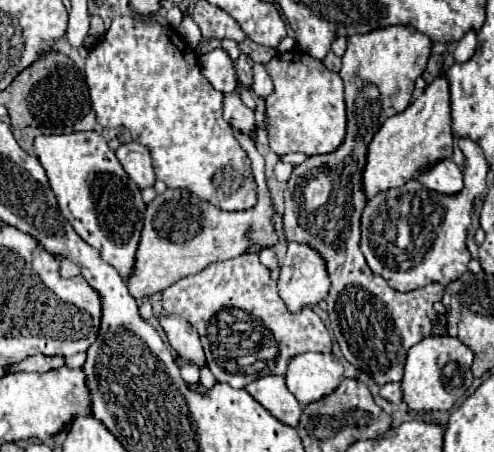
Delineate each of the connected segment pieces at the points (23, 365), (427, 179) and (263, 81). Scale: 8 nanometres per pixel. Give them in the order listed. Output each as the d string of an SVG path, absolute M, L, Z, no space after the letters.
M36 354L30 356L18 364L14 364L10 368L10 372L46 372L52 368L60 368L64 366L64 356L44 356L44 354Z
M442 160L436 166L432 166L424 176L418 178L420 184L424 184L430 190L436 190L440 194L458 194L464 188L462 170L452 160Z
M254 64L252 68L253 72L253 91L258 94L258 96L262 96L262 98L266 98L272 90L274 90L274 86L272 86L272 80L270 80L270 76L268 76L268 72L266 72L266 68L264 68L264 64Z

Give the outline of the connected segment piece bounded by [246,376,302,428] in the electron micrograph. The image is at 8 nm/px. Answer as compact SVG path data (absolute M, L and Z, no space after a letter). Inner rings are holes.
M264 376L246 386L246 392L260 402L274 418L288 426L298 426L300 422L300 402L288 392L284 376Z

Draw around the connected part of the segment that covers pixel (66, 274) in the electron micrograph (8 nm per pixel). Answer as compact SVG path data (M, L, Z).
M66 258L60 260L60 276L62 278L72 278L72 276L78 276L78 274L80 274L80 268L74 262L70 262Z

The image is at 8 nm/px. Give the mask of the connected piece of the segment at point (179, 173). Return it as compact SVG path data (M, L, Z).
M118 16L114 18L112 26L108 28L104 40L100 44L96 44L88 58L86 58L86 82L90 80L90 100L92 100L92 108L96 112L96 120L100 126L106 128L118 128L124 126L126 130L130 130L132 138L140 144L144 144L150 150L152 156L152 166L156 172L156 178L162 180L168 188L184 188L196 196L200 196L202 200L208 200L210 204L214 204L220 210L246 210L252 208L256 204L256 182L252 176L252 168L250 168L250 158L246 156L246 152L240 148L238 140L232 134L232 128L228 122L224 122L222 118L222 94L218 90L212 88L212 84L202 76L200 66L198 66L198 58L196 54L190 50L190 46L176 34L176 30L168 28L168 26L160 26L156 20L152 18L130 18L130 16Z

